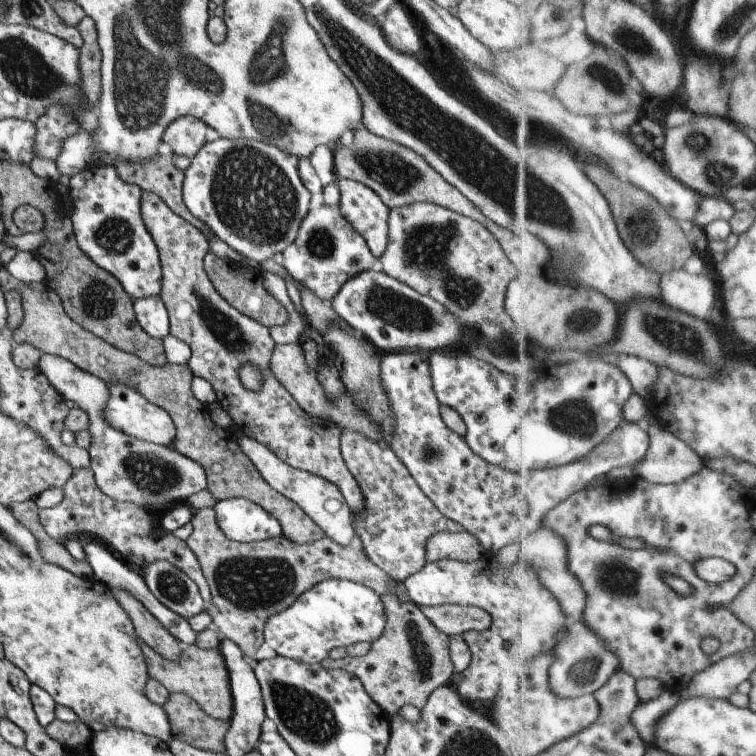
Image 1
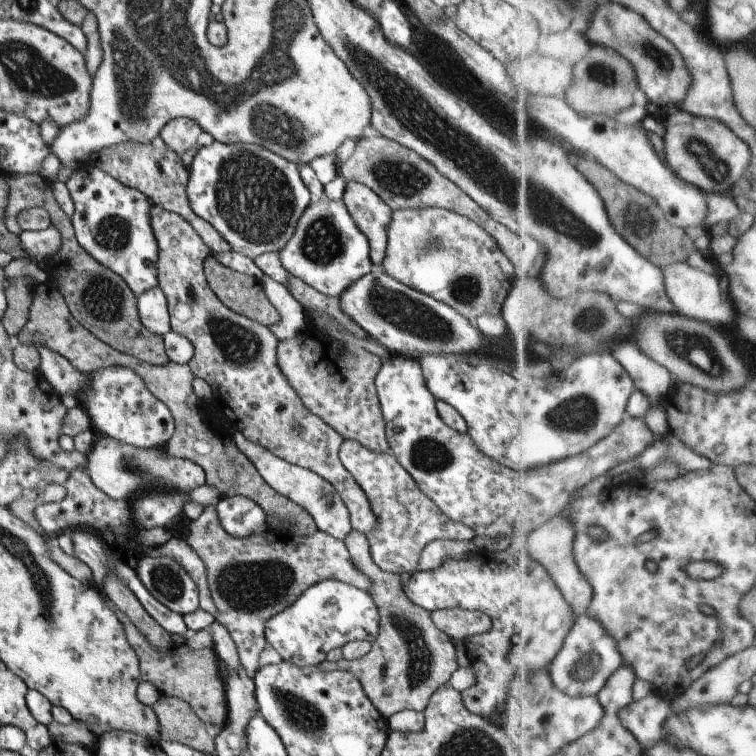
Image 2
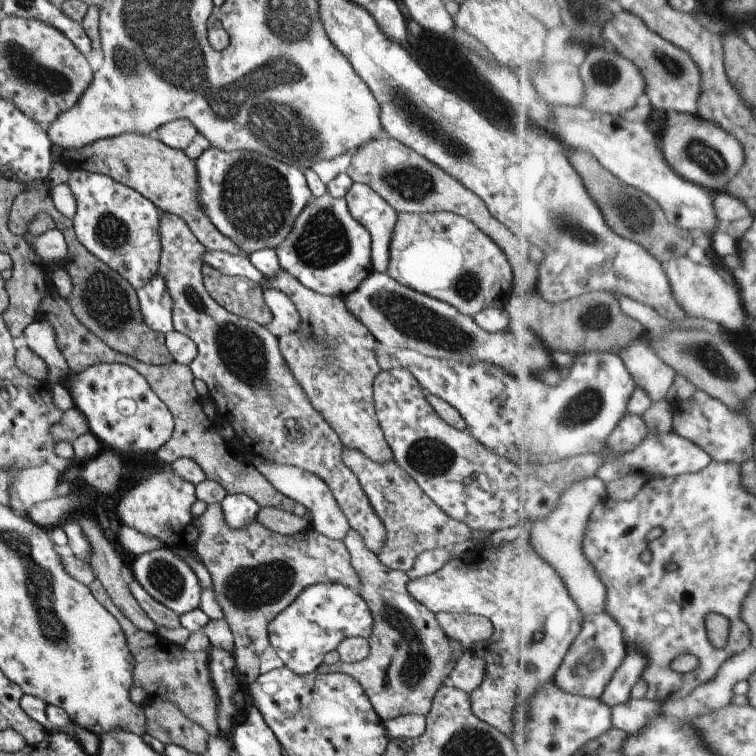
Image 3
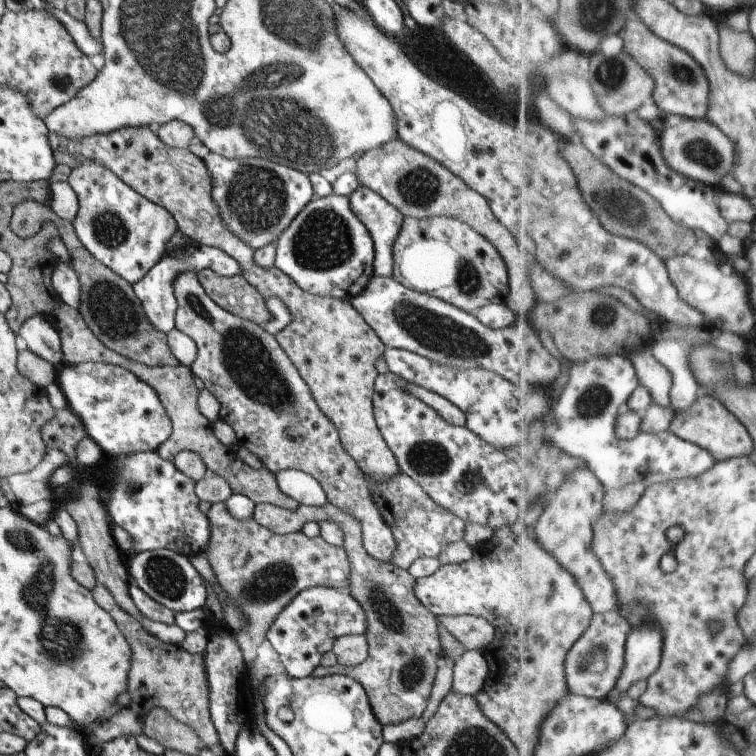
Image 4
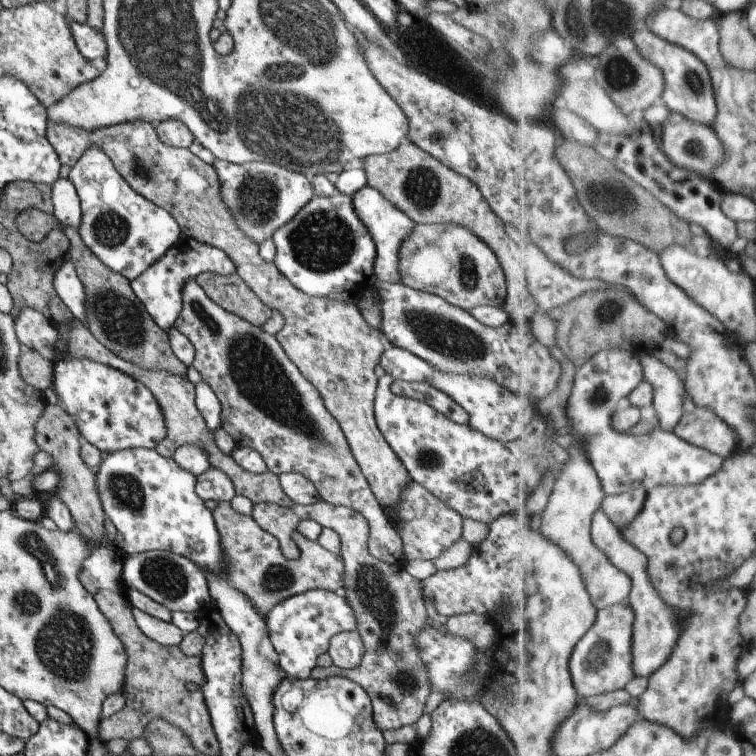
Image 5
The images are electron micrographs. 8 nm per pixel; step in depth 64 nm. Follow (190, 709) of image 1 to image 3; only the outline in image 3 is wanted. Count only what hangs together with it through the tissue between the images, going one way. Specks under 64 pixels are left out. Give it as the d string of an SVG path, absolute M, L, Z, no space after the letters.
M157 698L144 706L144 715L146 734L163 745L179 745L198 755L206 751L208 732L196 722L191 722L175 703Z

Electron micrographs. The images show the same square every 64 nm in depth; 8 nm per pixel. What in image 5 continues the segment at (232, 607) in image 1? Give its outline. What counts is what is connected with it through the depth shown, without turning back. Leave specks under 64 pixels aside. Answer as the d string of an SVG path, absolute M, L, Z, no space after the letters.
M228 502L217 504L210 513L228 563L228 578L224 581L248 598L266 622L272 607L290 596L311 589L329 592L342 590L344 564L339 553L325 550L316 540L307 540L295 530L290 534L290 539L295 543L299 555L295 559L287 559L281 556L276 538L265 532L250 515L237 514Z

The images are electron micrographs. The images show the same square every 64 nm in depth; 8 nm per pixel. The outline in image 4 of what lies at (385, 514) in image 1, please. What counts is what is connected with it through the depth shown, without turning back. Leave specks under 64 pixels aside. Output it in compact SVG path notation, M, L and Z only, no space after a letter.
M399 470L382 481L376 481L363 472L362 477L374 505L393 535L394 547L388 562L397 571L404 572L416 558L437 557L449 543L462 540L466 524L433 502L403 471Z

